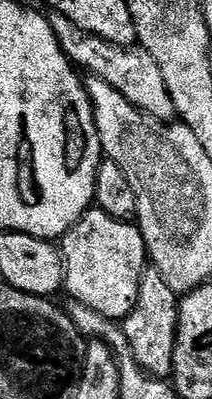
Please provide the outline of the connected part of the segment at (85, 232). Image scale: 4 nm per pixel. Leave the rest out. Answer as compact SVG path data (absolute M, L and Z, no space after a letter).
M93 207L62 238L64 257L63 291L90 310L98 310L107 320L123 321L134 310L140 279L144 277L149 254L135 223L110 218Z

